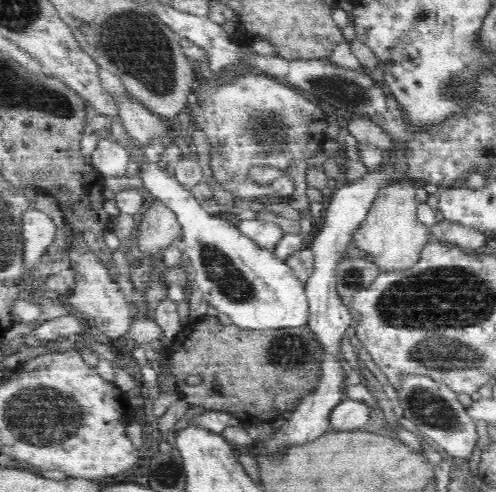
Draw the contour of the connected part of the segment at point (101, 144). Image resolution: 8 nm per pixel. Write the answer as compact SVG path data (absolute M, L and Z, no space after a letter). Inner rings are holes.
M107 135L99 140L91 154L91 164L104 178L126 176L131 160L128 150Z

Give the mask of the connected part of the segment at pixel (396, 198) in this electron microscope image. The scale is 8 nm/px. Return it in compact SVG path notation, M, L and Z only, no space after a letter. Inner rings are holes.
M404 178L396 184L388 184L381 188L366 218L353 231L352 246L366 252L373 264L386 273L392 270L406 270L414 266L424 246L432 240L429 227L416 215L419 204L415 197L415 185Z

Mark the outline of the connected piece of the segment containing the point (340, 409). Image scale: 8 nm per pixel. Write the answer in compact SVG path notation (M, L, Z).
M344 399L330 414L331 431L352 431L369 422L371 407L358 400Z

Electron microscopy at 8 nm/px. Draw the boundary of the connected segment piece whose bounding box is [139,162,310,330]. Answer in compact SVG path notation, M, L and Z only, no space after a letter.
M142 162L140 165L143 187L150 192L152 198L162 201L177 216L183 230L182 243L194 268L191 279L196 282L207 304L227 314L236 326L252 330L294 329L308 324L310 311L308 308L305 283L300 282L294 271L275 253L260 248L251 238L244 236L238 227L228 219L220 219L210 215L190 191L172 178L167 170L161 170L157 164Z

